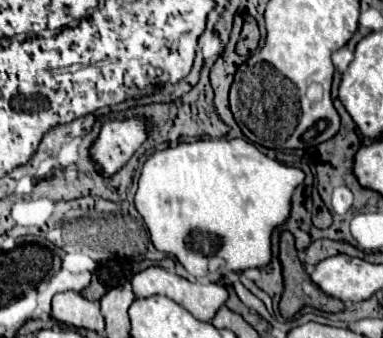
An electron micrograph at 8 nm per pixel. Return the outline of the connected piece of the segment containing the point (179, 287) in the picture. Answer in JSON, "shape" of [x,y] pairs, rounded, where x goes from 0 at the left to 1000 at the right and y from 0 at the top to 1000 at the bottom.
{"shape":[[[394,787],[394,793],[352,811],[342,840],[347,840],[347,870],[358,882],[389,882],[389,876],[405,876],[405,870],[426,870],[426,876],[457,888],[467,905],[478,905],[514,947],[530,947],[530,953],[551,953],[556,935],[567,929],[567,917],[593,893],[593,858],[582,846],[493,834],[493,828],[483,828],[483,822],[473,822],[462,811],[446,811],[446,805],[436,805],[431,793],[415,793],[415,787]]]}

